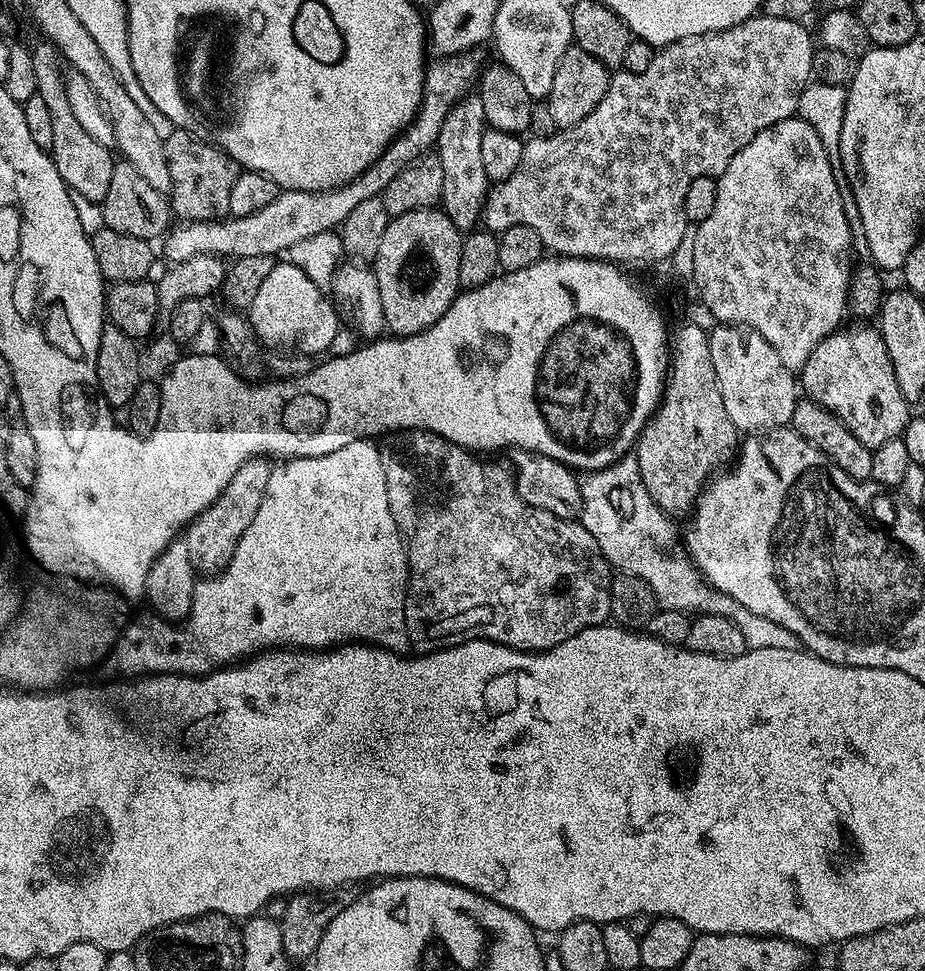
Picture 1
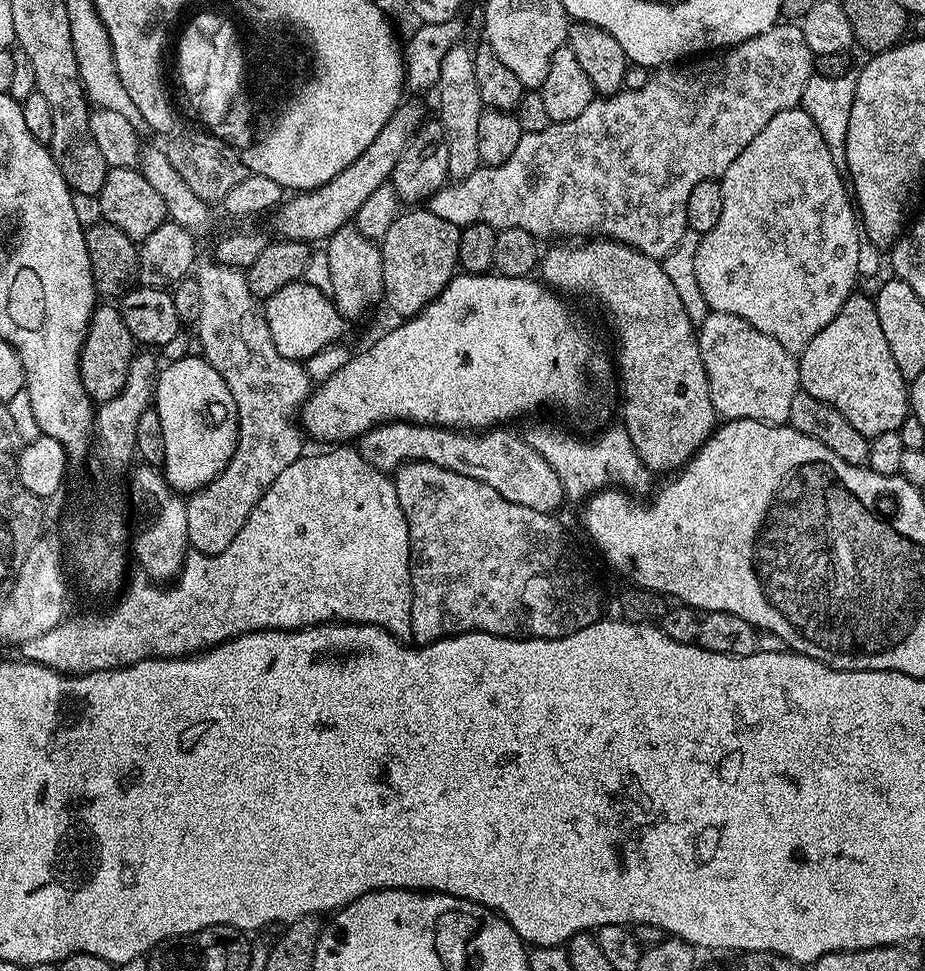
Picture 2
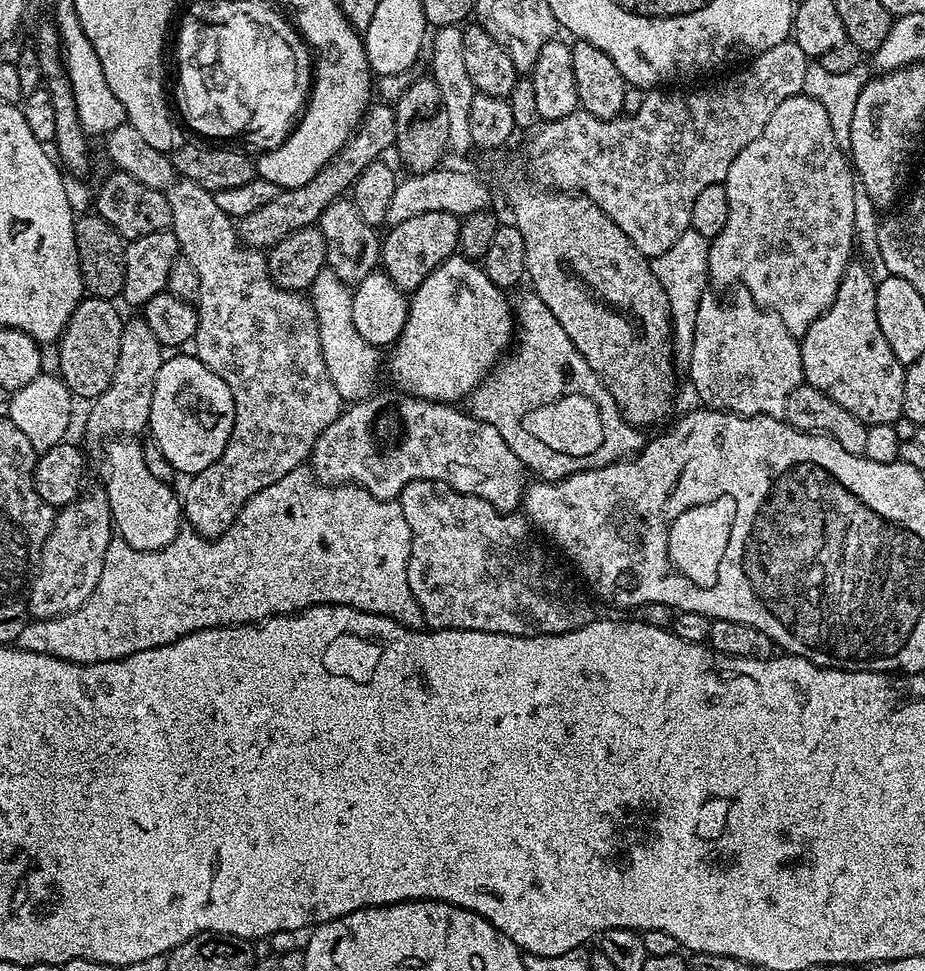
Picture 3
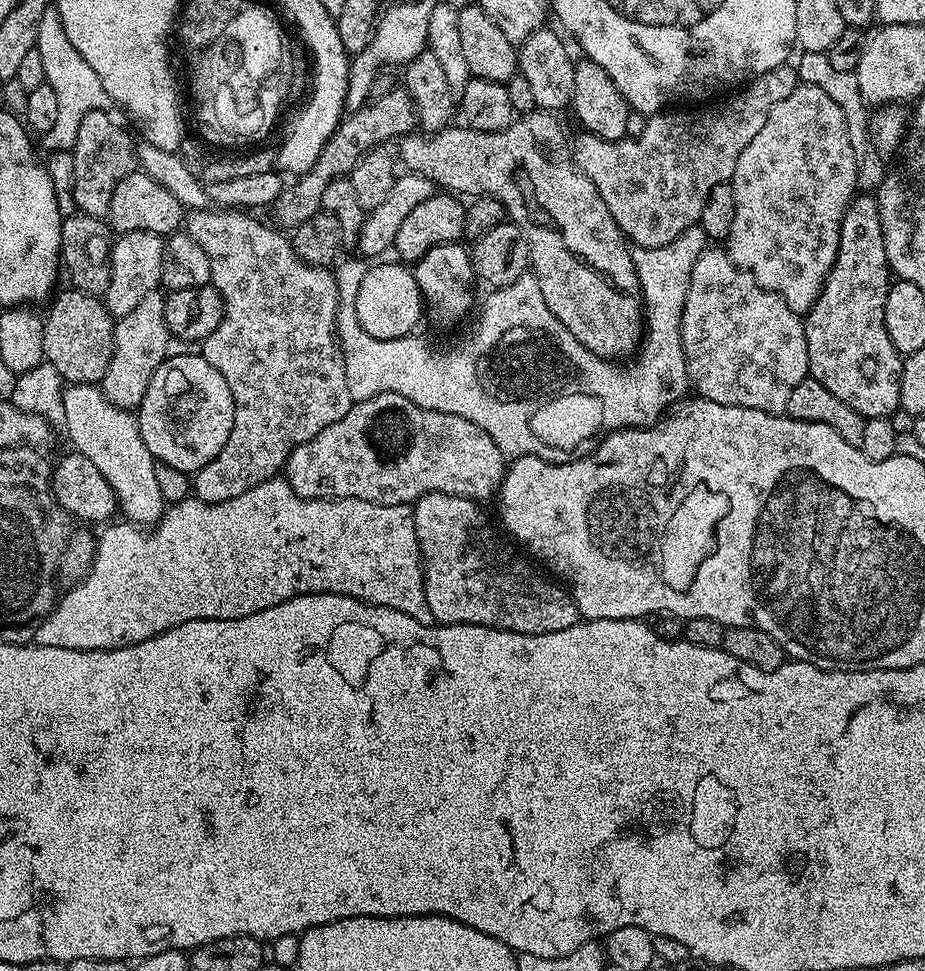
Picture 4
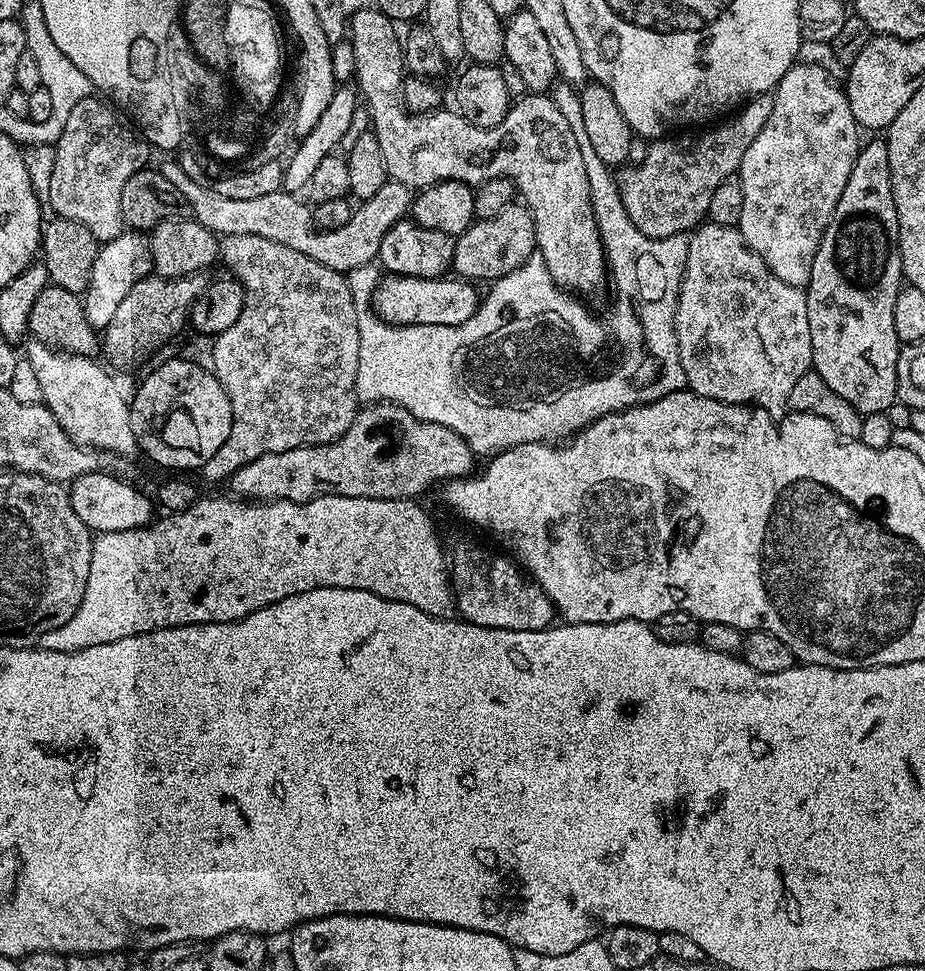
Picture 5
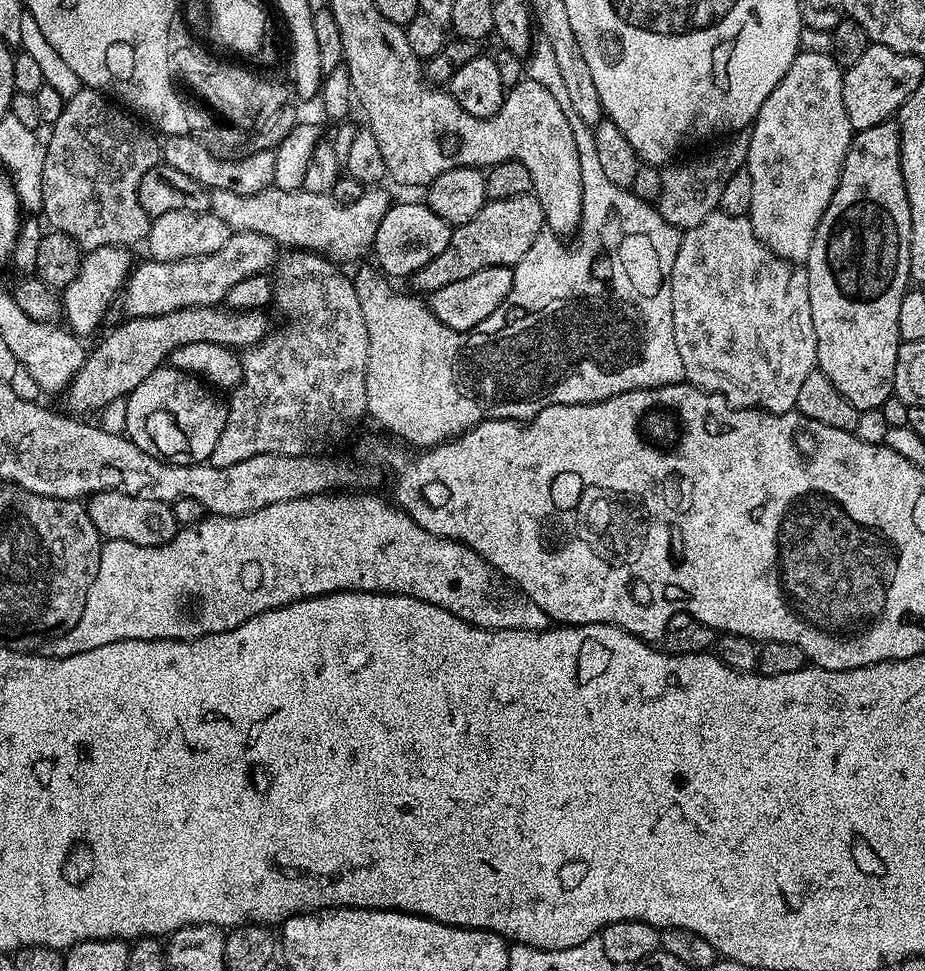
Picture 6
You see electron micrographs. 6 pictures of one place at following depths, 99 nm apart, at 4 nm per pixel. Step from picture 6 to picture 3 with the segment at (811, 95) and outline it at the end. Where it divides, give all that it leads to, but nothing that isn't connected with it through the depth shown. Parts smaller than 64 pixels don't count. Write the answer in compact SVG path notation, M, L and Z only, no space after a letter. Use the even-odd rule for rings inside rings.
M803 94L794 98L786 98L774 114L770 114L770 122L766 122L766 130L734 158L730 170L724 179L724 189L726 199L730 202L730 215L726 218L726 226L722 226L722 234L718 234L710 241L708 246L708 278L717 289L728 288L731 284L740 283L739 287L747 292L753 300L762 308L769 312L778 314L782 322L786 325L786 330L794 337L803 337L806 330L818 317L834 303L834 294L838 294L838 286L842 282L844 272L848 269L852 256L852 239L856 236L856 192L858 196L858 184L854 179L854 169L846 155L845 149L838 146L834 138L834 130L830 130L830 118L826 115L819 102L814 102L814 98Z

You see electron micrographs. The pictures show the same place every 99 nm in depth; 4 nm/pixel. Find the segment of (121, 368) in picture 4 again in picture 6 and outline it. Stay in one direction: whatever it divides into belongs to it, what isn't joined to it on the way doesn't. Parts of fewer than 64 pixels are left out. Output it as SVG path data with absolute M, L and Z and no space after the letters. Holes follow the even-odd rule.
M233 232L230 242L214 250L214 254L174 262L148 258L145 264L137 263L131 270L122 290L124 308L129 317L170 314L183 308L211 308L227 301L230 290L234 290L234 285L242 282L242 278L267 273L277 259L278 245L275 241L266 238L266 234L253 232Z

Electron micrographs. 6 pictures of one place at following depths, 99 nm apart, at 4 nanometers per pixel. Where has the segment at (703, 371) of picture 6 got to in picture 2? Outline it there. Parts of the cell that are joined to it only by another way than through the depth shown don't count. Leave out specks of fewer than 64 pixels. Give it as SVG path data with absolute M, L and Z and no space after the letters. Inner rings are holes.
M709 311L705 320L698 325L698 335L700 337L700 349L702 350L702 362L706 366L706 378L710 382L710 398L714 402L714 410L717 417L724 420L761 420L763 424L787 425L788 415L790 414L790 402L794 402L794 394L801 391L800 369L797 357L793 353L786 351L777 340L770 338L770 334L762 334L762 330L750 326L750 322L746 322L734 314Z

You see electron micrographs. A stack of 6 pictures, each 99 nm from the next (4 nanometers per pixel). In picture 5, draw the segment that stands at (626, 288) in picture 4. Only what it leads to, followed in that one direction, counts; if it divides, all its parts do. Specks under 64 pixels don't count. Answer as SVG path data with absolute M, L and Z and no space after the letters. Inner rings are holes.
M375 6L360 8L350 16L350 39L356 63L354 84L363 103L368 103L368 112L372 115L370 128L378 138L378 146L382 146L382 158L386 158L389 177L413 190L423 190L443 180L479 186L490 178L508 177L514 182L524 207L534 218L538 254L543 257L546 270L550 270L550 278L554 278L559 288L577 293L596 292L603 284L605 287L610 269L590 198L590 182L586 165L582 163L582 150L578 150L574 130L570 130L570 122L566 122L566 117L560 113L551 95L525 94L519 97L509 108L506 118L502 118L502 122L493 128L474 126L455 110L435 110L425 114L410 112L401 97L404 49L398 38L396 41L396 32L392 28L395 28L392 19Z

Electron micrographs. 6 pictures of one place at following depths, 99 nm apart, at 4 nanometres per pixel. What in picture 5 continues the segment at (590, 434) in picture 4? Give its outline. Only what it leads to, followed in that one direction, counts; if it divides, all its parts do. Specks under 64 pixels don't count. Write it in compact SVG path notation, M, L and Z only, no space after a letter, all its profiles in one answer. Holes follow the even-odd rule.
M556 82L550 89L552 101L558 106L558 110L570 122L570 130L574 130L574 139L578 142L578 150L582 150L582 163L586 165L586 174L590 182L590 198L596 211L596 221L600 227L600 237L604 239L604 255L610 269L610 288L616 293L612 296L612 309L599 320L580 299L571 291L559 288L550 278L550 270L546 270L544 259L539 254L534 254L518 270L503 276L501 280L495 281L492 288L483 297L480 308L468 319L462 322L462 326L430 326L429 324L387 324L376 314L372 307L372 295L376 292L382 279L382 272L375 263L366 266L358 266L346 273L346 279L350 286L350 294L354 298L354 306L358 314L358 374L356 375L356 399L368 404L379 404L387 402L402 406L422 422L432 422L438 426L444 426L446 430L454 430L464 441L472 447L473 453L488 452L495 454L504 452L508 448L517 448L520 444L542 444L545 442L564 442L581 432L587 424L593 424L598 418L602 418L611 412L621 412L627 408L633 408L639 404L652 404L658 398L666 398L666 394L685 391L688 379L682 370L682 362L678 354L678 338L674 330L674 314L676 303L680 293L680 283L684 277L686 266L686 254L688 253L688 236L679 232L666 238L650 238L634 226L630 214L626 214L626 206L620 201L620 186L615 175L610 173L609 165L598 158L598 153L590 147L590 141L586 134L586 126L582 119L582 102L579 91L574 90L573 85L565 82Z

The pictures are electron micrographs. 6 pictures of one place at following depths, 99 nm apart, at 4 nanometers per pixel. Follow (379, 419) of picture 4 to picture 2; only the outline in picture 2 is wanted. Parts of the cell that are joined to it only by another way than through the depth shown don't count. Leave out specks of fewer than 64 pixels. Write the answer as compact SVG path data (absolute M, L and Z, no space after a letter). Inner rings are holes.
M389 420L386 424L377 424L365 432L358 444L358 451L379 472L395 473L402 464L411 460L434 462L446 470L478 478L486 486L494 486L506 502L518 502L518 506L530 506L530 510L555 513L560 503L565 503L566 493L558 474L550 467L550 462L531 448L523 435L515 436L496 426L481 434L476 430L457 430L438 428L435 424L414 424L410 420Z

